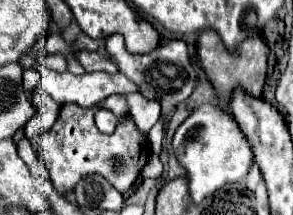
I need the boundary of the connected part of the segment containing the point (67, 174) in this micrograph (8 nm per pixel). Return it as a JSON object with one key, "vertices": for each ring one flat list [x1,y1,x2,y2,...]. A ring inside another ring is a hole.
{"vertices":[[111,94,107,100,91,108,81,108,77,104,63,104,53,128,49,128,47,132,41,132,33,140,33,148,39,154,41,162,45,164,47,172,51,174,53,186,61,194,67,194,69,190,73,190,75,184,87,174,93,174,93,172,103,174,113,170,117,172,115,176,117,182,113,180,113,184,123,194,133,186,133,182,137,180,141,168,147,164,151,154,149,140,137,130,135,122,129,118,127,100,121,94],[99,108,109,108,119,118,113,134,103,134,95,126,95,112]]}

